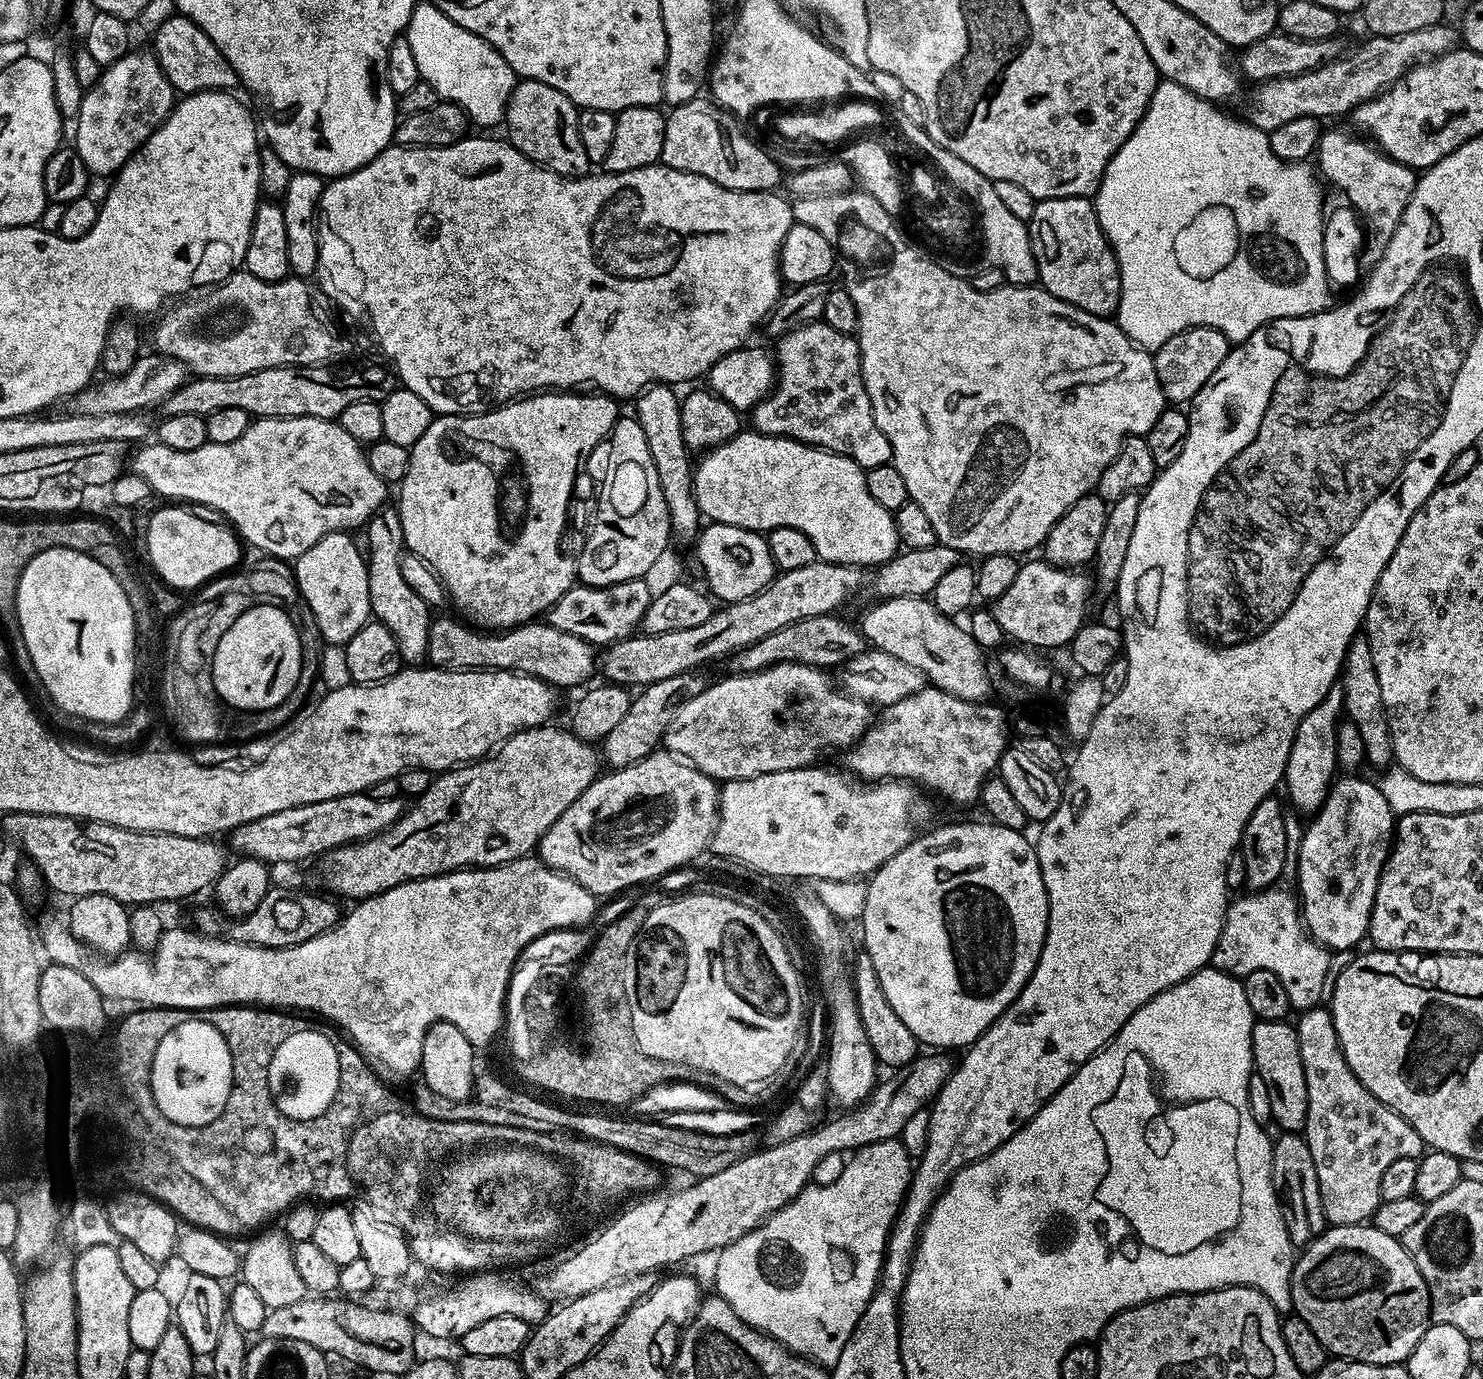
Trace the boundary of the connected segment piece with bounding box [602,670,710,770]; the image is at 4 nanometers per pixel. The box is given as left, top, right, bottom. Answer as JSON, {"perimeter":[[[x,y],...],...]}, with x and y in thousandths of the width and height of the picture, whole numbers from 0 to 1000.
{"perimeter":[[[467,486],[454,489],[454,492],[446,492],[446,495],[434,497],[427,504],[425,515],[422,515],[422,518],[417,523],[417,526],[411,529],[407,540],[406,545],[409,549],[409,556],[413,558],[421,557],[433,553],[433,550],[443,545],[446,542],[448,533],[450,532],[452,524],[454,524],[454,518],[457,518],[457,515],[460,515],[460,512],[463,512],[465,506],[471,506],[471,503],[473,503],[473,500],[477,499],[479,493],[478,491],[475,491],[475,489],[474,487]]]}

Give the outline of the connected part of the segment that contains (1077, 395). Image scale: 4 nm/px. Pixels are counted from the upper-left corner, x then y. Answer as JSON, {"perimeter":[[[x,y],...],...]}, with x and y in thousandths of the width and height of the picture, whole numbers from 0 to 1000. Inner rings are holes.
{"perimeter":[[[572,138],[572,139],[570,139],[570,139],[568,139],[568,140],[568,140],[568,141],[560,141],[560,144],[536,144],[536,144],[535,144],[535,145],[534,145],[534,146],[533,146],[533,149],[534,149],[534,158],[535,158],[535,160],[536,160],[536,162],[538,162],[538,162],[543,162],[543,163],[543,163],[543,164],[546,164],[546,165],[547,165],[547,165],[548,165],[548,166],[549,166],[549,167],[552,167],[552,170],[554,170],[554,173],[557,173],[557,175],[560,175],[560,176],[560,176],[560,177],[562,177],[562,178],[563,178],[563,177],[564,177],[564,176],[564,176],[564,175],[566,175],[566,174],[565,174],[565,173],[566,173],[566,171],[566,171],[566,165],[568,165],[568,164],[568,164],[568,162],[572,162],[572,162],[573,162],[573,161],[574,161],[574,160],[575,160],[575,161],[576,161],[576,162],[577,162],[577,162],[581,162],[581,164],[581,164],[581,165],[583,165],[583,165],[583,165],[583,167],[584,167],[584,168],[585,168],[585,168],[589,168],[589,170],[589,170],[589,170],[591,170],[591,171],[591,171],[591,173],[592,173],[592,173],[593,173],[593,175],[592,175],[592,175],[591,175],[591,177],[591,177],[591,180],[591,180],[591,181],[592,181],[592,182],[593,182],[593,183],[596,183],[596,186],[595,186],[595,187],[594,187],[594,189],[593,189],[593,189],[592,189],[592,190],[591,190],[591,191],[588,191],[588,186],[587,186],[587,184],[587,184],[587,183],[585,183],[585,183],[585,183],[585,181],[584,181],[584,181],[583,181],[583,180],[580,180],[580,181],[579,181],[579,181],[578,181],[578,183],[577,183],[577,186],[576,186],[576,187],[575,187],[575,189],[575,189],[575,189],[573,189],[573,190],[572,190],[572,191],[572,191],[572,192],[570,192],[570,193],[570,193],[570,194],[569,194],[569,200],[570,200],[570,202],[570,202],[570,202],[572,202],[572,204],[570,204],[570,208],[571,208],[571,210],[572,210],[572,212],[572,212],[572,213],[573,213],[573,216],[576,216],[576,225],[579,225],[579,236],[578,236],[578,237],[577,237],[577,240],[577,240],[577,243],[577,243],[577,244],[578,244],[578,244],[579,244],[579,246],[579,246],[579,248],[580,248],[580,268],[581,268],[581,268],[581,268],[581,274],[582,274],[582,275],[583,275],[583,279],[583,279],[583,280],[584,280],[584,286],[587,286],[587,294],[587,294],[587,295],[588,295],[588,297],[589,297],[589,297],[589,297],[589,306],[590,306],[590,307],[591,307],[591,308],[591,308],[591,309],[592,309],[592,312],[595,312],[595,315],[597,315],[597,318],[598,318],[598,318],[599,318],[599,320],[599,320],[599,321],[600,321],[600,323],[601,323],[601,324],[601,324],[601,332],[601,332],[601,334],[600,334],[600,335],[601,335],[601,336],[601,336],[601,336],[602,336],[602,337],[603,337],[603,338],[604,338],[604,339],[604,339],[604,340],[605,340],[605,341],[606,341],[606,344],[608,344],[608,347],[610,347],[610,348],[610,348],[610,350],[611,350],[611,355],[612,355],[612,356],[612,356],[612,361],[613,361],[613,363],[616,363],[616,364],[617,364],[617,365],[618,365],[618,366],[619,366],[619,367],[622,367],[622,370],[622,370],[622,371],[624,371],[624,372],[624,372],[624,373],[625,373],[625,373],[626,373],[626,374],[626,374],[626,376],[627,376],[627,379],[628,379],[628,381],[629,381],[629,381],[630,381],[630,384],[630,384],[630,385],[631,385],[631,391],[632,391],[632,392],[633,392],[633,394],[635,394],[635,394],[637,394],[637,395],[638,395],[638,396],[641,396],[641,397],[641,397],[641,397],[642,397],[642,398],[643,398],[643,399],[644,399],[644,400],[647,400],[647,401],[648,401],[648,402],[652,402],[652,400],[653,400],[653,402],[654,402],[654,402],[655,402],[655,403],[658,403],[658,404],[657,404],[657,405],[663,405],[663,404],[664,404],[664,403],[670,403],[670,402],[670,402],[670,402],[678,402],[678,402],[679,402],[679,403],[685,403],[685,402],[686,402],[686,402],[688,402],[688,401],[688,401],[688,400],[696,400],[696,400],[697,400],[697,399],[698,399],[698,397],[699,397],[699,400],[699,400],[699,398],[701,398],[701,397],[701,397],[701,397],[702,397],[702,395],[703,395],[703,393],[704,393],[704,392],[705,392],[705,390],[705,390],[705,389],[706,389],[706,389],[707,389],[707,388],[707,388],[707,387],[708,387],[708,384],[709,384],[709,384],[709,384],[709,383],[710,383],[710,381],[711,381],[711,380],[712,380],[712,377],[713,377],[713,376],[713,376],[713,376],[716,376],[716,373],[719,373],[719,370],[722,370],[722,367],[724,367],[724,364],[727,364],[727,361],[730,361],[730,360],[730,360],[730,360],[732,360],[732,359],[734,359],[734,358],[736,358],[736,357],[736,357],[736,356],[737,356],[737,355],[738,355],[738,353],[739,353],[739,350],[740,350],[740,350],[740,350],[740,347],[743,347],[743,341],[746,341],[746,338],[748,338],[748,335],[751,335],[751,332],[752,332],[752,331],[753,331],[753,331],[753,331],[753,330],[754,330],[754,328],[755,328],[755,328],[755,328],[755,324],[757,324],[757,323],[757,323],[757,323],[758,323],[758,320],[759,320],[759,319],[760,319],[760,318],[761,318],[761,317],[761,317],[761,316],[770,316],[770,317],[773,317],[773,315],[774,315],[774,313],[775,313],[775,312],[775,312],[775,311],[776,311],[776,310],[777,310],[777,310],[777,310],[777,309],[778,309],[778,306],[781,306],[781,303],[782,303],[782,302],[782,302],[782,302],[783,302],[783,301],[784,301],[784,299],[784,299],[784,299],[785,299],[785,297],[786,297],[786,295],[786,295],[786,291],[786,291],[786,289],[785,289],[785,284],[784,284],[784,283],[784,283],[784,280],[783,280],[783,279],[782,279],[782,278],[782,278],[782,277],[781,277],[781,271],[780,271],[780,270],[780,270],[780,262],[779,262],[779,260],[778,260],[778,258],[777,258],[777,256],[777,256],[777,255],[776,255],[776,255],[775,255],[775,253],[773,253],[773,252],[769,252],[769,252],[768,252],[768,251],[767,251],[767,250],[765,250],[765,249],[764,249],[764,248],[763,248],[763,246],[763,246],[763,245],[762,245],[762,244],[761,244],[761,244],[760,244],[760,242],[759,242],[759,241],[758,241],[758,240],[757,240],[757,239],[756,239],[756,238],[755,238],[755,236],[755,236],[755,235],[753,235],[753,234],[752,234],[752,234],[751,234],[751,233],[750,233],[750,232],[749,232],[749,231],[747,231],[747,231],[745,231],[745,230],[744,230],[744,229],[738,229],[738,228],[738,228],[738,228],[735,228],[735,227],[734,227],[734,226],[733,226],[733,226],[732,226],[732,225],[727,225],[727,222],[722,222],[722,219],[716,219],[716,218],[715,218],[715,218],[714,218],[714,217],[713,217],[713,216],[711,216],[711,213],[708,213],[708,212],[707,212],[707,212],[705,212],[705,211],[704,211],[704,210],[703,210],[703,209],[702,209],[702,208],[701,208],[701,207],[678,207],[678,208],[676,208],[676,209],[671,209],[671,210],[670,210],[670,210],[668,210],[668,211],[667,211],[667,212],[663,212],[663,211],[662,211],[662,210],[657,210],[657,207],[656,207],[656,207],[655,207],[655,205],[654,205],[654,204],[653,204],[653,204],[653,204],[653,203],[652,203],[652,202],[651,202],[651,201],[649,201],[649,200],[644,200],[644,199],[643,199],[643,198],[642,198],[642,197],[641,197],[641,196],[640,196],[640,194],[638,194],[638,194],[637,194],[637,192],[636,192],[636,191],[635,191],[635,191],[634,191],[634,189],[633,189],[633,188],[631,188],[631,187],[629,187],[629,186],[628,186],[628,186],[628,186],[628,185],[626,185],[626,183],[626,183],[626,183],[625,183],[625,182],[624,182],[624,181],[622,181],[622,180],[621,180],[621,179],[620,179],[620,178],[620,178],[620,176],[618,176],[618,175],[616,175],[616,175],[615,175],[615,174],[614,174],[614,173],[613,173],[613,172],[612,172],[612,171],[612,171],[612,170],[610,170],[610,169],[610,169],[610,168],[609,168],[609,168],[608,168],[608,166],[607,166],[607,165],[606,165],[606,165],[606,165],[606,162],[605,162],[605,165],[606,165],[606,166],[604,166],[604,162],[604,162],[604,161],[603,161],[603,160],[601,160],[601,160],[604,160],[604,159],[603,159],[603,157],[602,157],[602,154],[600,154],[600,154],[599,154],[599,153],[598,153],[598,152],[597,152],[597,151],[596,151],[596,150],[595,150],[595,149],[595,149],[595,146],[592,146],[592,146],[591,146],[591,145],[591,145],[591,144],[589,144],[589,143],[588,143],[588,142],[587,142],[587,141],[587,141],[587,140],[585,140],[585,139],[583,139],[583,139],[582,139],[582,138]]]}

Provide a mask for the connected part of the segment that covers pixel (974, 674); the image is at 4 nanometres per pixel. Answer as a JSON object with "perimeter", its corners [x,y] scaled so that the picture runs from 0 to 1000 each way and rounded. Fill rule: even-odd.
{"perimeter":[[[606,432],[599,435],[591,434],[579,449],[580,459],[590,472],[601,474],[608,480],[622,486],[624,494],[628,498],[635,499],[649,508],[664,509],[669,493],[664,482],[664,471],[657,466],[649,452],[635,445],[628,434],[622,432]],[[647,452],[647,453],[645,453]]]}

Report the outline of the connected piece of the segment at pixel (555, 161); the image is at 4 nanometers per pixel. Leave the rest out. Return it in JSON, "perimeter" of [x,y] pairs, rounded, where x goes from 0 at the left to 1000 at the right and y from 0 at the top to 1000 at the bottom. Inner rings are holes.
{"perimeter":[[[353,57],[349,60],[341,78],[340,90],[343,94],[341,99],[351,111],[378,128],[386,130],[396,128],[399,120],[390,99],[390,84],[390,79],[378,65],[362,58]]]}

